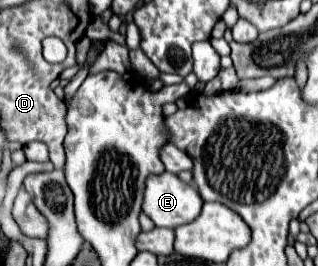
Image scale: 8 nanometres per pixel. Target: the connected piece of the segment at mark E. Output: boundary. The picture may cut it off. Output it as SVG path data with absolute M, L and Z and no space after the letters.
M172 173L152 175L144 189L142 211L154 221L156 227L178 227L194 221L200 215L202 199L194 185L182 183Z

